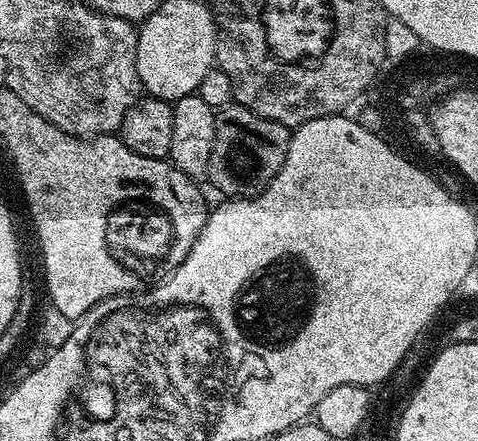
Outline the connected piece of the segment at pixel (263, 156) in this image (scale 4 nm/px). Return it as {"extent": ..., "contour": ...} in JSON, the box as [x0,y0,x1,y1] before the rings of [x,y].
{"extent":[206,103,292,199],"contour":[[[232,103],[215,115],[213,155],[209,155],[206,180],[212,181],[227,199],[256,197],[281,171],[289,151],[292,130],[288,126],[265,119],[252,109]]]}

